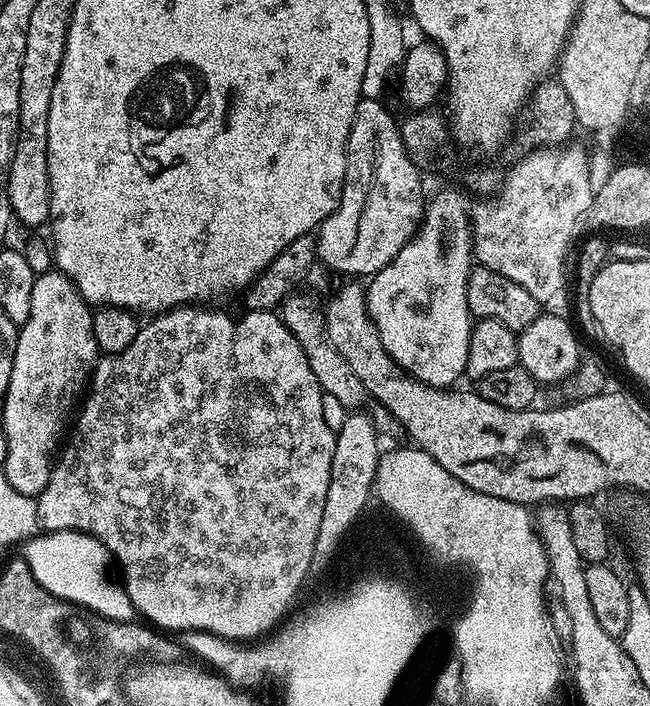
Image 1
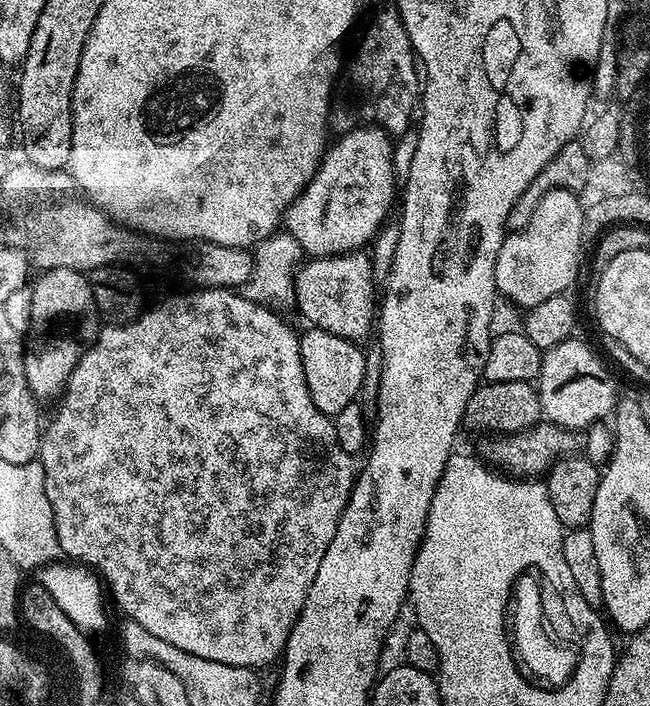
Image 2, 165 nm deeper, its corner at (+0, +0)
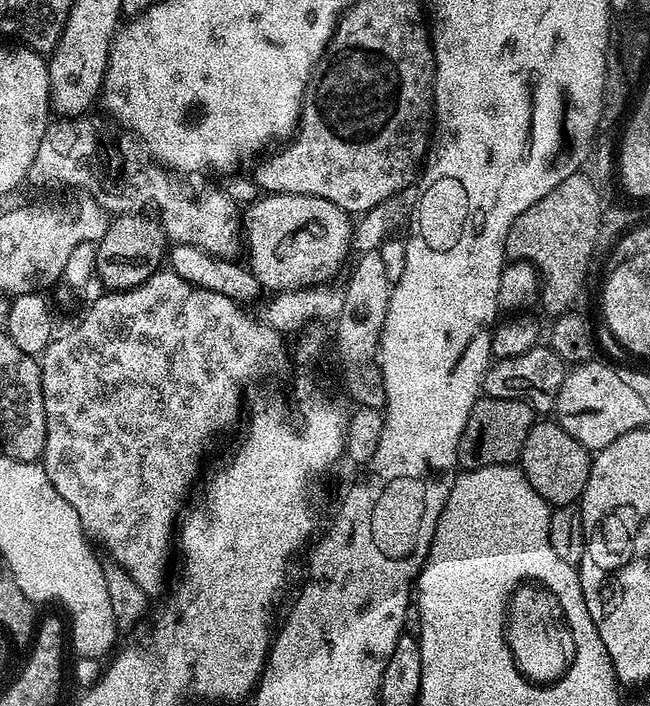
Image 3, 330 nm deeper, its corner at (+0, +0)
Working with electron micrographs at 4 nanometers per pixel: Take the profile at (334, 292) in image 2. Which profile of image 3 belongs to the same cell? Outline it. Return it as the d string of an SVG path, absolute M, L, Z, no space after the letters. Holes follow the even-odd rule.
M302 194L261 195L242 212L242 240L246 245L246 252L248 248L246 267L261 287L272 294L327 284L333 279L331 276L339 274L344 259L353 247L353 225L353 217L334 206L334 202L326 202L326 198Z

